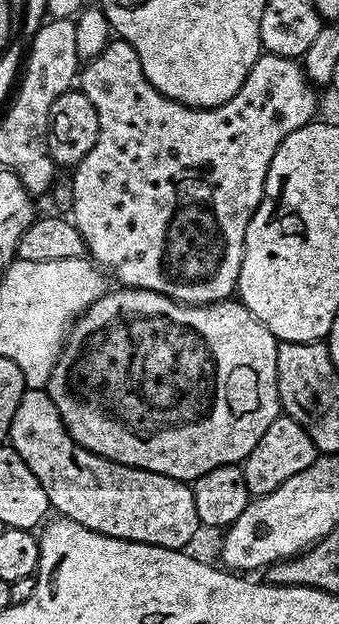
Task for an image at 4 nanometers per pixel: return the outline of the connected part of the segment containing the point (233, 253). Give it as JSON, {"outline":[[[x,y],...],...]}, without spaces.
{"outline":[[[112,40],[107,43],[107,46],[101,51],[98,56],[91,62],[86,63],[82,67],[81,73],[77,78],[78,89],[83,91],[85,96],[89,96],[89,104],[93,104],[93,108],[97,108],[97,124],[99,125],[99,135],[97,136],[97,144],[93,144],[93,148],[89,148],[89,156],[85,156],[79,162],[78,166],[74,167],[73,173],[75,174],[71,178],[71,214],[75,226],[81,232],[83,237],[83,245],[86,253],[90,255],[92,259],[112,279],[116,278],[116,283],[122,284],[124,287],[132,290],[152,290],[158,294],[164,294],[169,296],[175,302],[183,302],[187,306],[208,306],[211,302],[221,302],[230,299],[232,295],[236,293],[239,284],[239,273],[241,272],[241,260],[243,259],[243,253],[245,252],[245,232],[249,228],[249,220],[253,216],[253,212],[261,204],[263,199],[263,189],[265,188],[265,176],[269,172],[269,164],[273,160],[273,156],[277,152],[277,148],[281,144],[281,140],[285,140],[285,136],[289,136],[289,132],[297,132],[297,128],[307,125],[316,117],[315,114],[315,93],[317,93],[316,87],[312,83],[307,81],[307,76],[303,72],[302,65],[296,59],[286,58],[285,56],[277,56],[276,54],[269,54],[266,52],[260,53],[259,59],[253,64],[253,68],[249,72],[249,76],[245,80],[245,84],[241,84],[241,88],[237,92],[237,96],[233,96],[225,104],[220,106],[214,106],[212,110],[200,110],[198,106],[186,106],[181,104],[177,100],[167,98],[161,92],[157,92],[157,88],[153,88],[153,84],[149,84],[149,80],[145,76],[145,72],[141,68],[141,60],[137,60],[137,52],[133,52],[133,48],[128,42],[122,40]]]}

